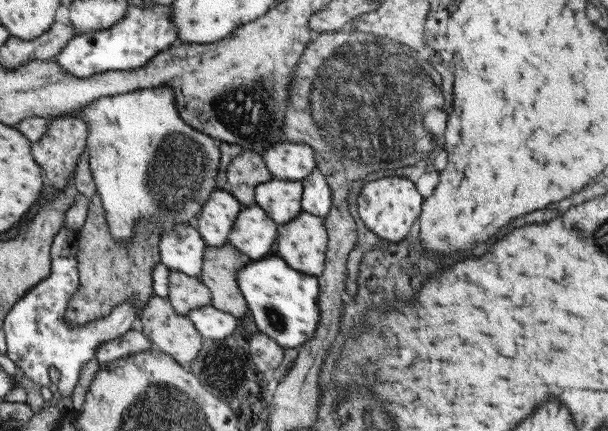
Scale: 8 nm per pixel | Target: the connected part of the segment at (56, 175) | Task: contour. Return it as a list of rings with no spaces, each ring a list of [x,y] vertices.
[[[66,115],[64,118],[55,118],[50,125],[46,135],[32,145],[32,156],[46,171],[46,177],[52,181],[54,189],[66,189],[68,181],[74,179],[78,169],[78,159],[82,151],[87,149],[88,127],[87,123],[80,117]]]

